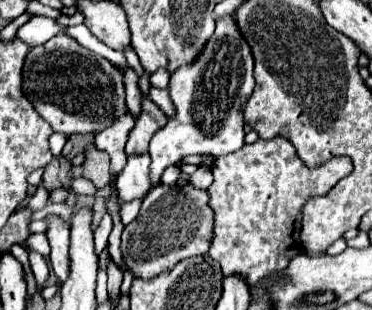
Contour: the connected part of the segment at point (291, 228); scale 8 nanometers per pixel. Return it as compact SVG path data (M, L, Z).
M275 137L275 139L257 139L253 145L247 145L247 143L245 143L239 151L219 157L217 163L215 163L215 167L213 167L213 175L215 175L215 179L213 179L211 187L209 187L211 209L215 211L215 237L213 237L213 241L211 241L209 255L211 255L215 261L221 263L223 275L243 275L243 277L247 279L249 285L257 285L261 279L269 277L271 273L275 273L275 271L283 271L293 255L303 253L303 247L301 247L301 241L299 241L299 231L301 231L301 207L303 207L303 203L305 203L309 197L313 197L313 195L325 195L325 193L327 193L327 191L339 181L339 179L343 179L345 175L349 175L351 169L353 169L353 163L351 163L347 157L333 157L333 159L329 159L327 163L323 163L321 167L313 167L313 169L309 169L309 167L305 167L303 161L297 157L295 147L293 147L289 141L285 141L283 137Z

